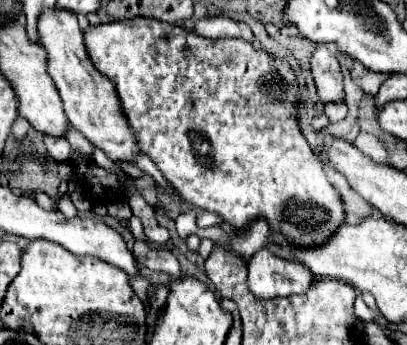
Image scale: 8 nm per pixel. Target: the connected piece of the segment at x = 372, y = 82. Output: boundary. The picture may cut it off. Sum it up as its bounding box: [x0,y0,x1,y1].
[352,63,388,97]

